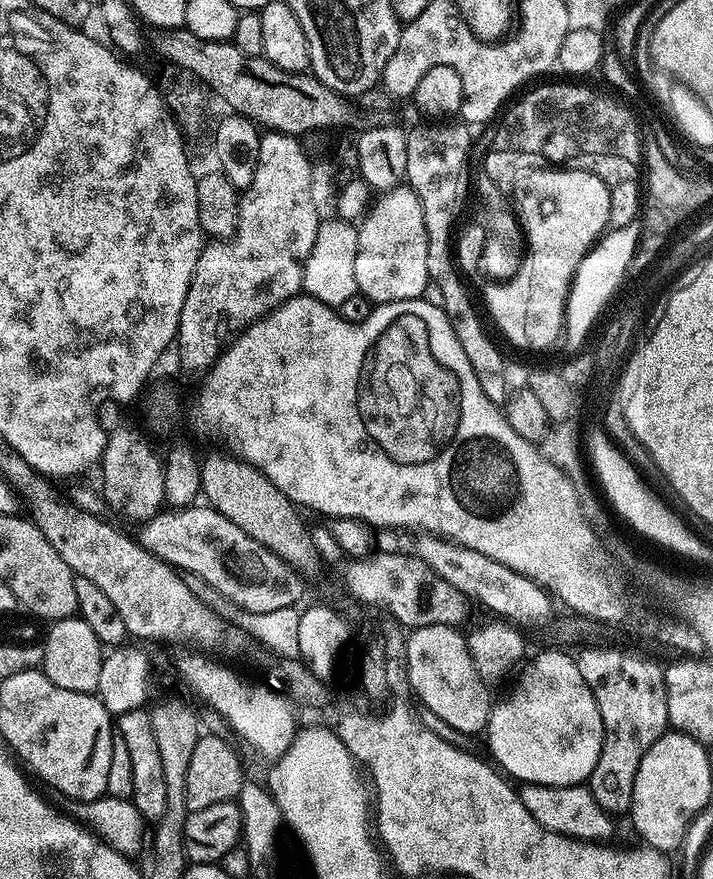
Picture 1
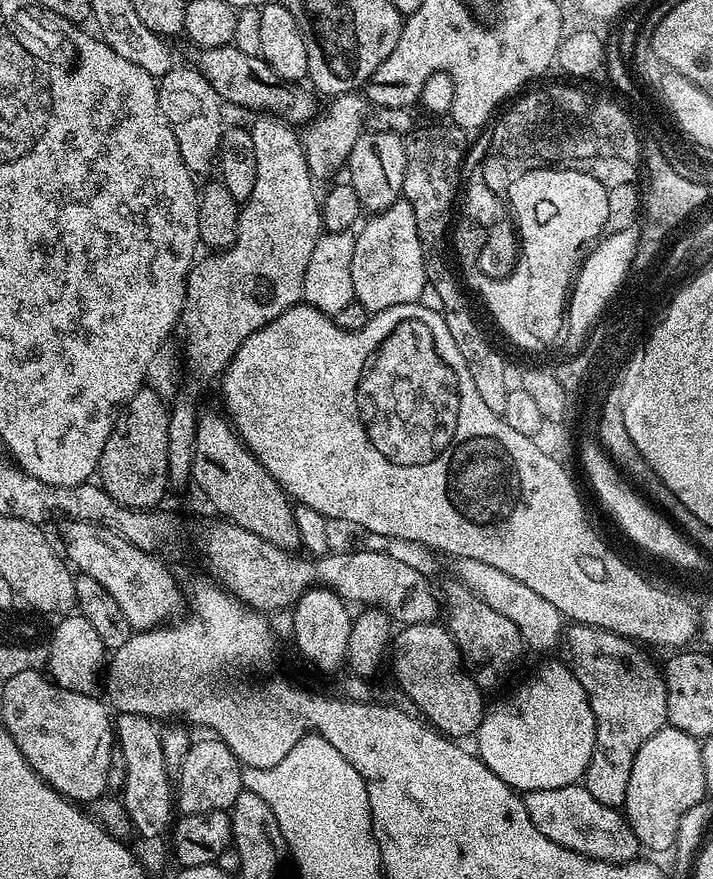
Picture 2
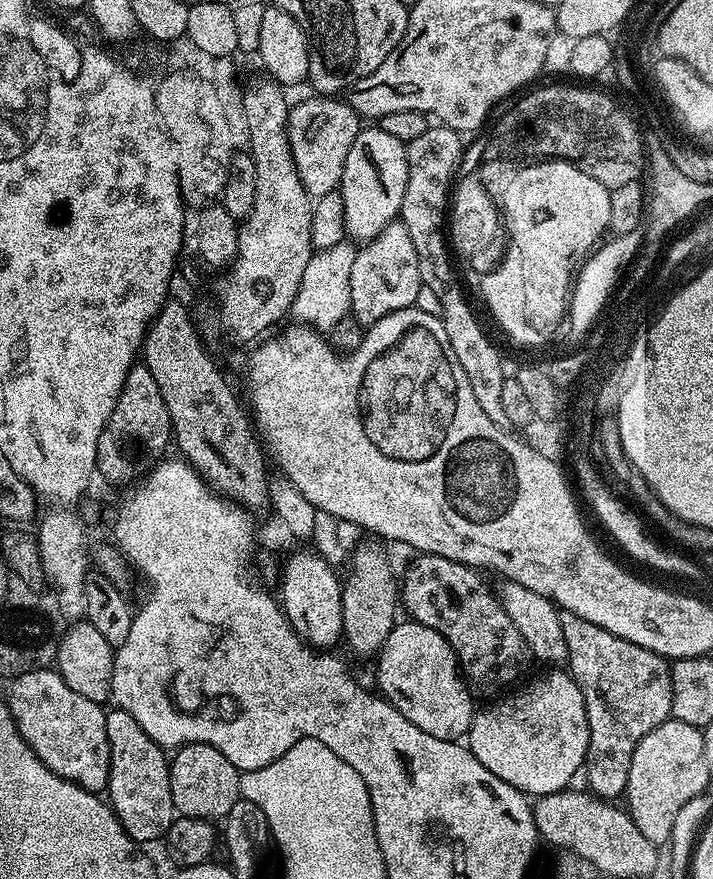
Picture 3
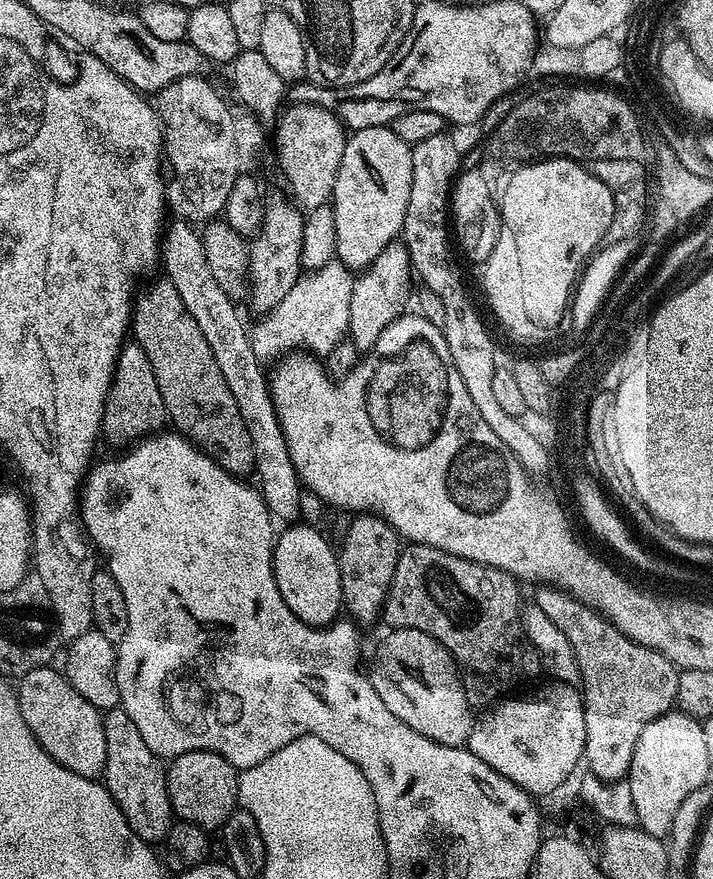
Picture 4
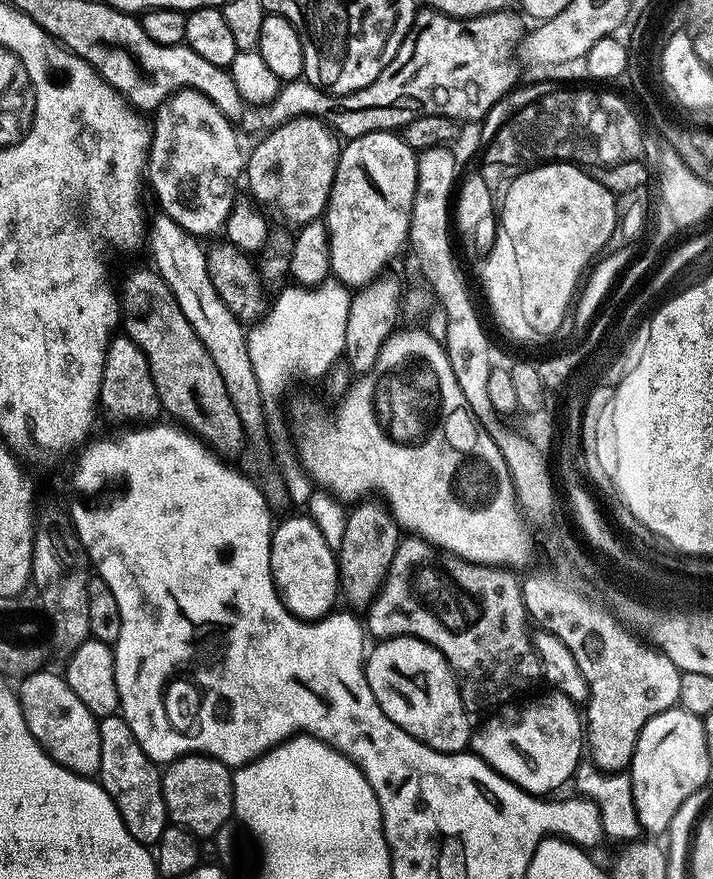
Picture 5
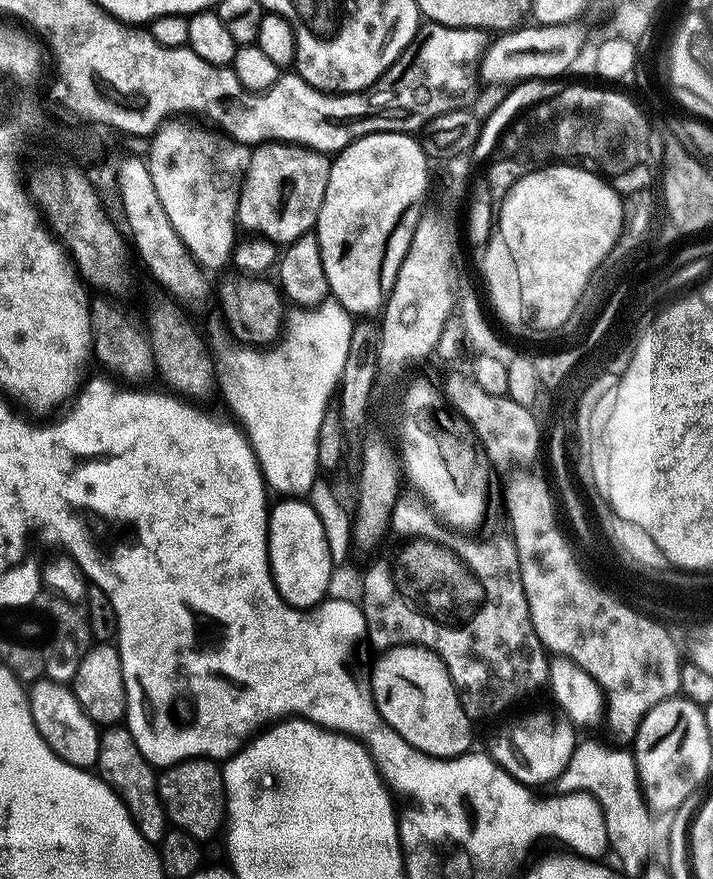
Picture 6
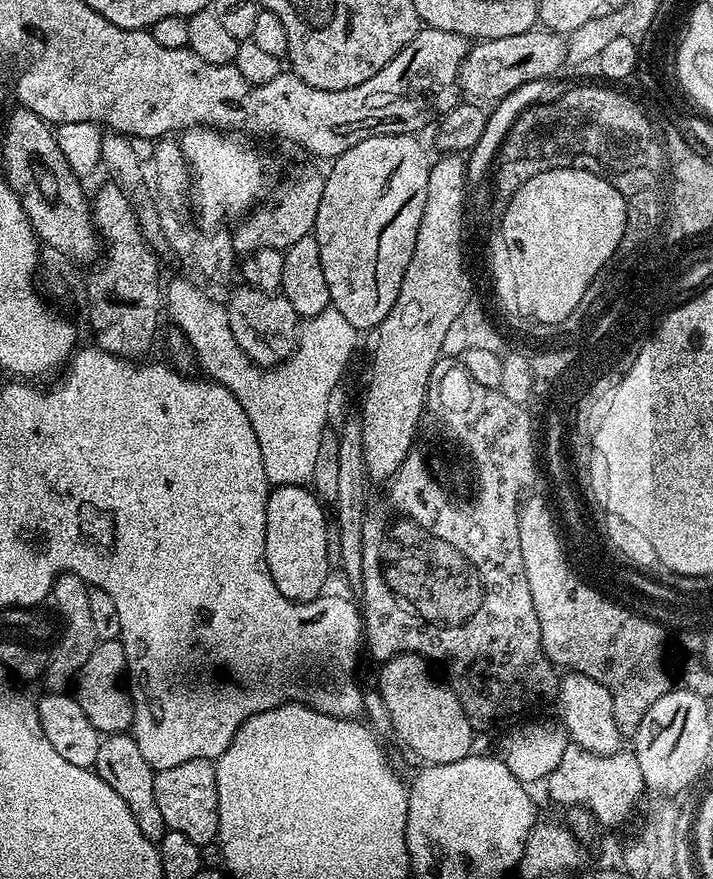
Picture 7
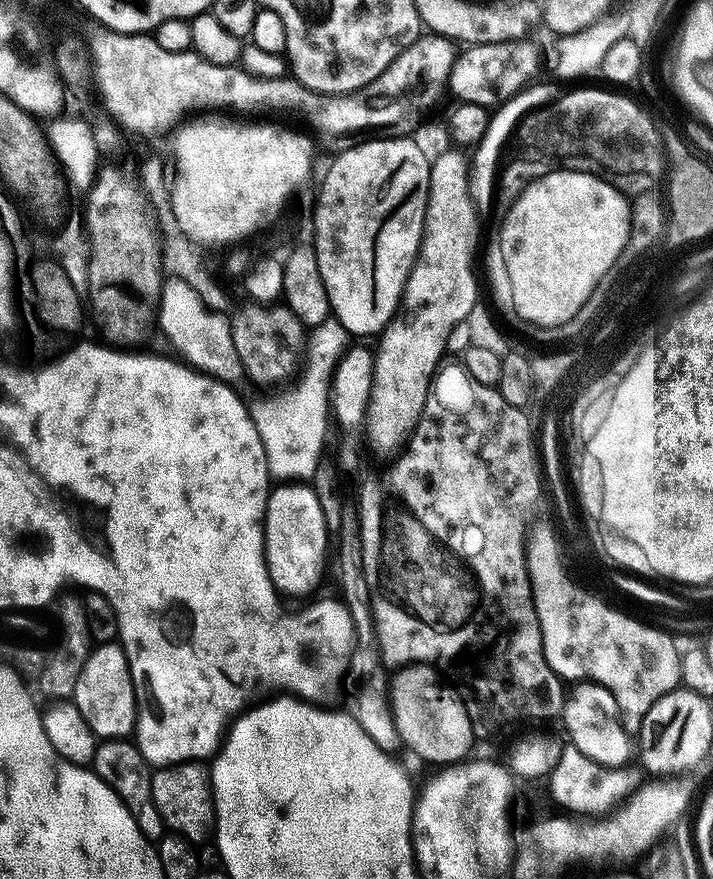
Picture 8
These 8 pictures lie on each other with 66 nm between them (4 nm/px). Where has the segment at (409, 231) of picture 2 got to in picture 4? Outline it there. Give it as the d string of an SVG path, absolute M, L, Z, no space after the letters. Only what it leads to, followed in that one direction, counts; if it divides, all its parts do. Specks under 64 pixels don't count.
M393 242L374 258L370 267L363 269L353 279L352 293L350 294L350 322L348 323L347 339L352 339L354 347L360 354L366 354L378 342L378 334L390 326L399 316L405 315L408 304L408 291L413 291L414 273L411 258L405 245Z

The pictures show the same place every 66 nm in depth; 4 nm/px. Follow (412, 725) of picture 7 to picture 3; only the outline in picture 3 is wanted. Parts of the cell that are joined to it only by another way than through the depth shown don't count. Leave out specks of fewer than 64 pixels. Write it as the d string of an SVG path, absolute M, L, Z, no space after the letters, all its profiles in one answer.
M411 618L401 619L392 627L386 642L380 647L376 662L376 680L381 688L379 691L407 720L414 722L418 730L426 730L426 734L439 740L456 742L467 737L474 715L474 696L461 673L450 642L446 642L446 638L438 634L438 630L430 630L430 626L422 626Z

